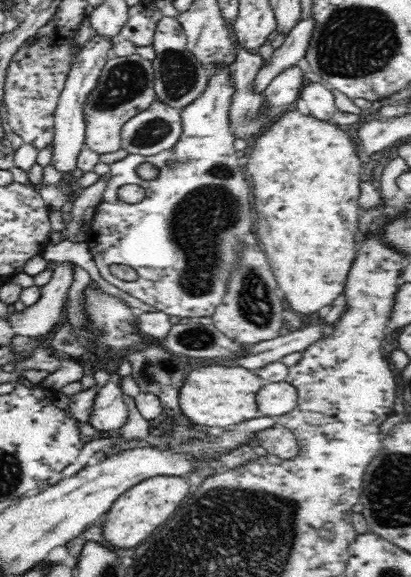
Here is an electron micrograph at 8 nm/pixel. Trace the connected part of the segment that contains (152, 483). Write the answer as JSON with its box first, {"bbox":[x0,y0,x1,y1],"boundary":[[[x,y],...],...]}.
{"bbox":[103,475,191,547],"boundary":[[[154,475],[133,485],[122,493],[110,508],[109,520],[103,523],[103,534],[115,547],[135,547],[167,521],[186,498],[191,495],[191,486],[185,476]]]}

